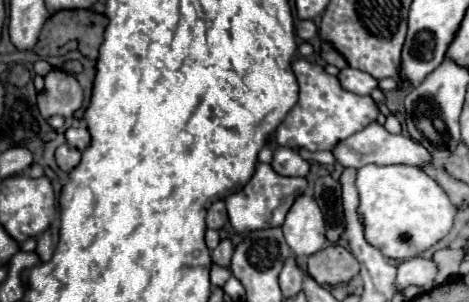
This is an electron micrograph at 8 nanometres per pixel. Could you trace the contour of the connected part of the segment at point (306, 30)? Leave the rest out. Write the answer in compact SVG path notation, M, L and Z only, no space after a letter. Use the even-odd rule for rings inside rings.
M300 21L300 23L296 25L296 33L298 33L298 37L300 37L300 39L310 41L312 37L316 37L318 29L316 29L316 25L314 25L312 21Z

